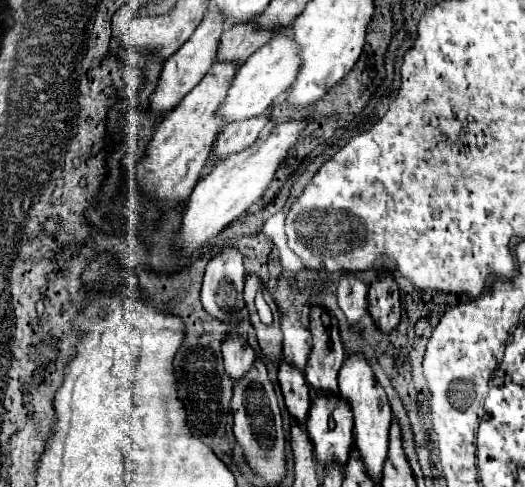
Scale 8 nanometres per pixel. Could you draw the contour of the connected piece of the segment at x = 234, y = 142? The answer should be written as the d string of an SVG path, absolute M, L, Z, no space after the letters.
M270 109L254 119L244 119L244 121L232 121L222 127L216 139L216 153L218 157L228 157L236 151L242 151L248 147L252 141L258 139L258 135L266 129L270 121Z

